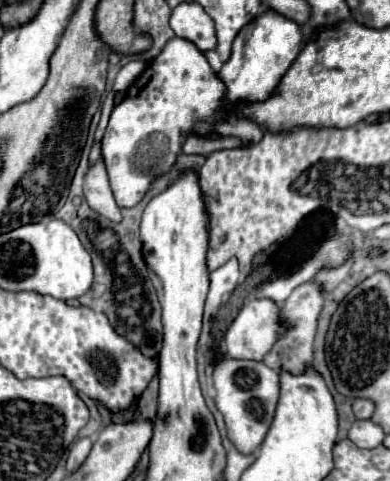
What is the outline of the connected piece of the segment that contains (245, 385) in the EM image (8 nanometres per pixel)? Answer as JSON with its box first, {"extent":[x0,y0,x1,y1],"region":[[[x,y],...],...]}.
{"extent":[213,357,279,453],"region":[[[223,357],[213,371],[213,383],[217,389],[215,405],[225,417],[227,435],[241,449],[241,453],[255,453],[261,445],[275,413],[279,399],[279,373],[261,361],[243,361]]]}

